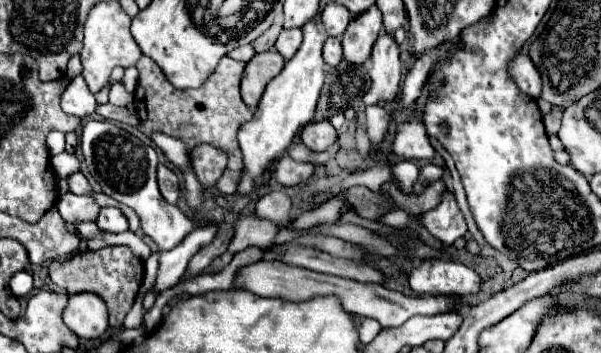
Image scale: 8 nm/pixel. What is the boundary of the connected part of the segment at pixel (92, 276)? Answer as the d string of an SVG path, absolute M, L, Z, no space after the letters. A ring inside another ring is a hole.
M109 246L101 248L97 252L85 250L77 256L69 258L65 264L59 264L57 260L49 264L49 278L67 290L67 294L79 294L79 292L93 292L103 298L103 302L109 308L109 326L121 328L127 312L131 310L135 296L139 292L139 286L143 282L143 262L133 256L133 252L127 246ZM141 264L141 274L139 274Z

